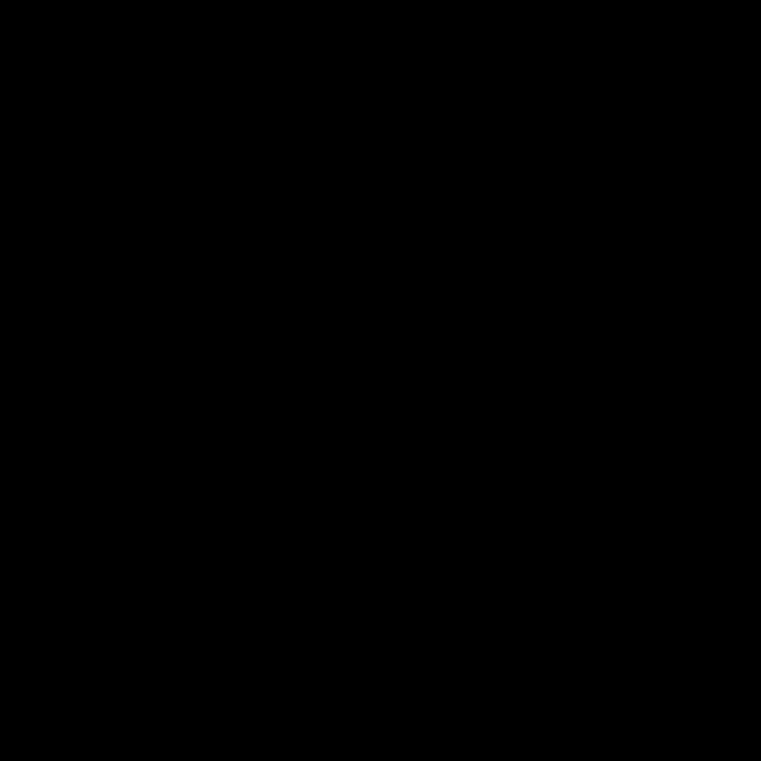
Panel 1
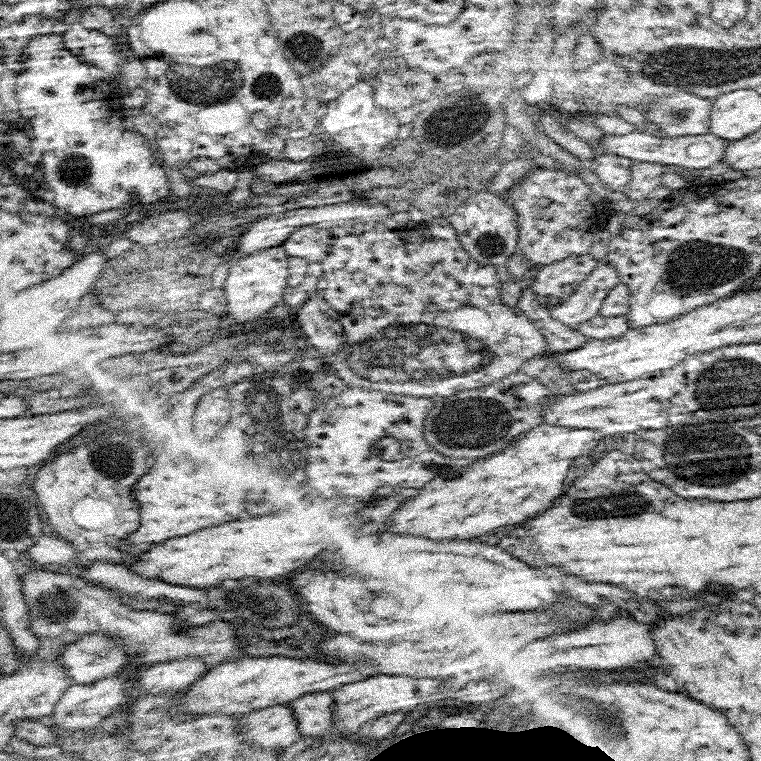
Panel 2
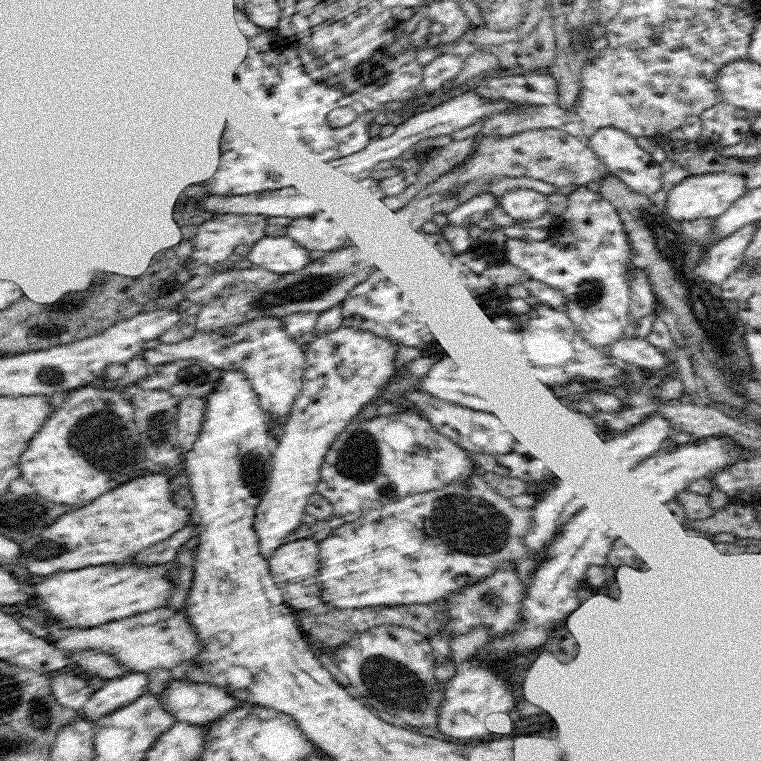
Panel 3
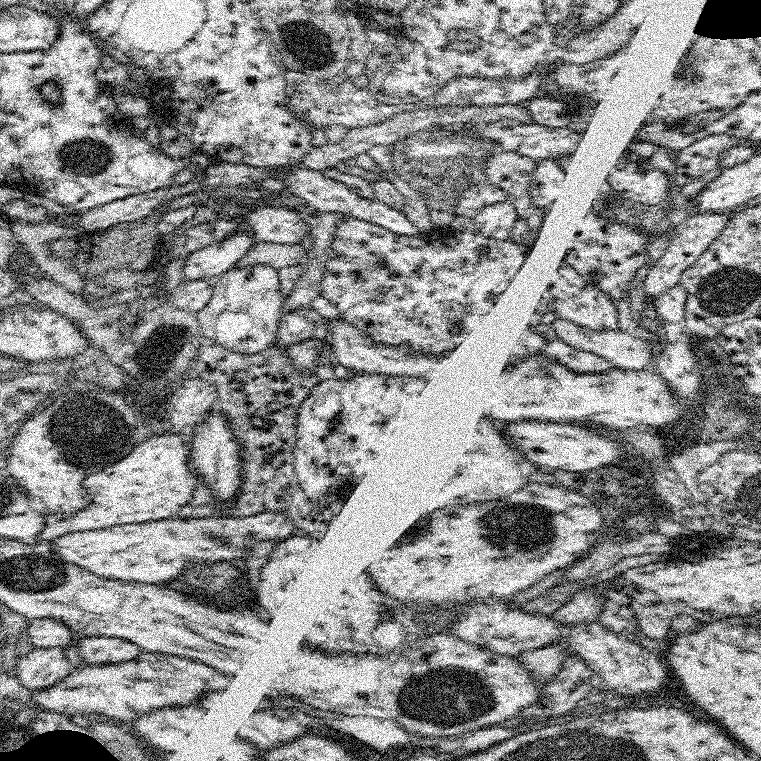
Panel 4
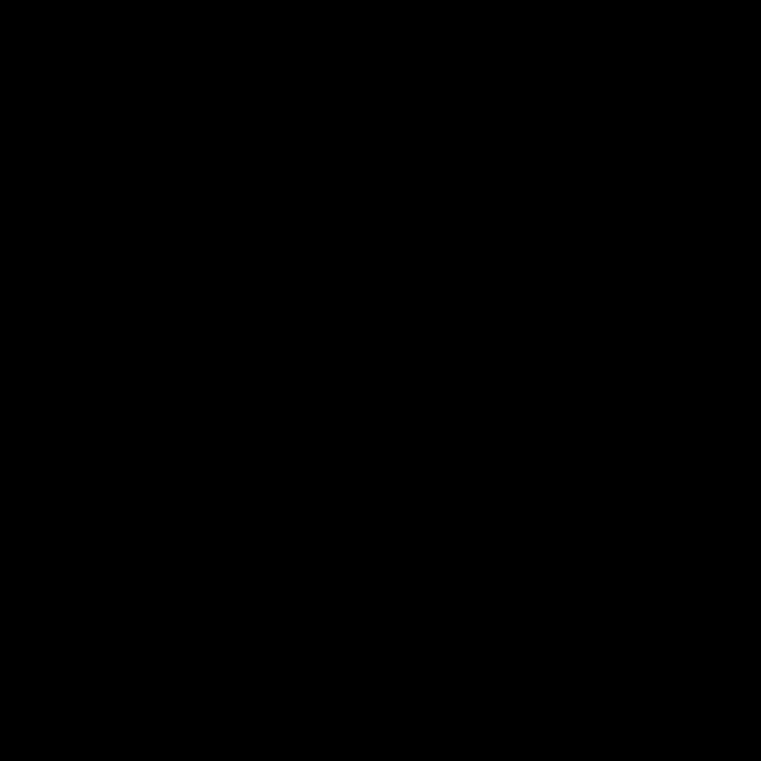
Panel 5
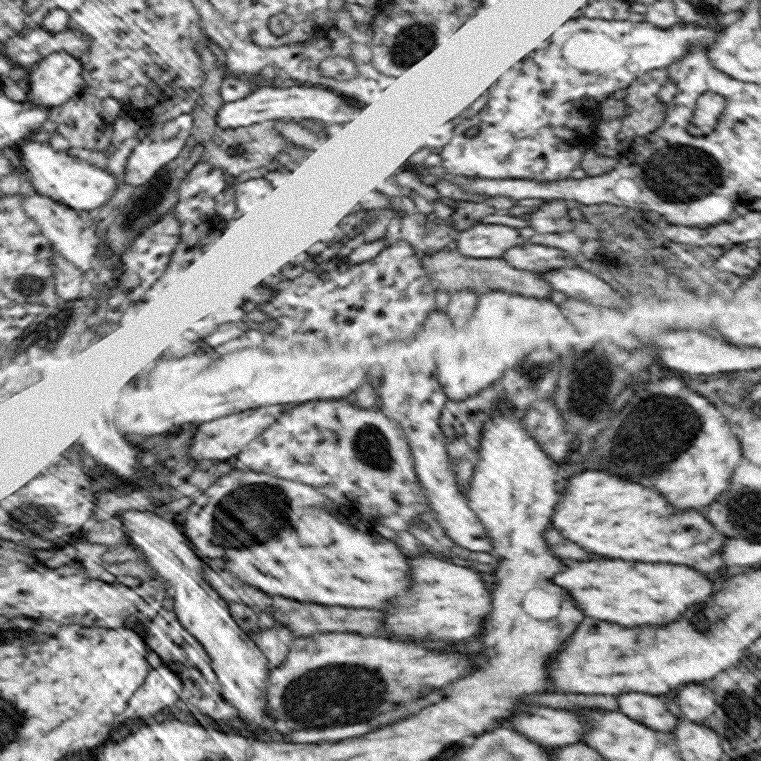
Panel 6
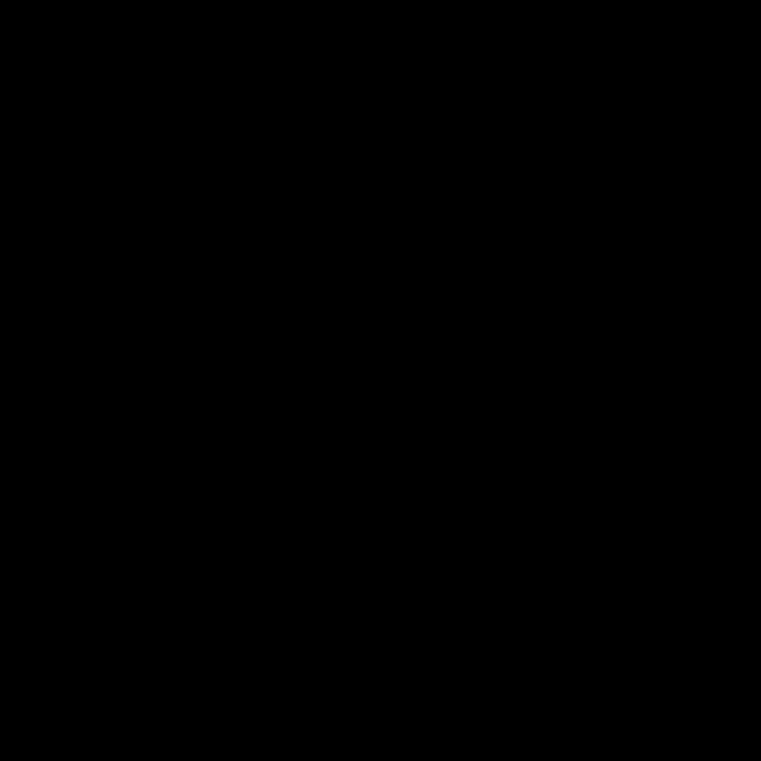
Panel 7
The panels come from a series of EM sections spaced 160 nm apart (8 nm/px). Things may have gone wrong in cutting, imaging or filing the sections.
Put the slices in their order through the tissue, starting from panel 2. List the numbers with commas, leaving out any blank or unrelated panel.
2, 4, 6, 3

